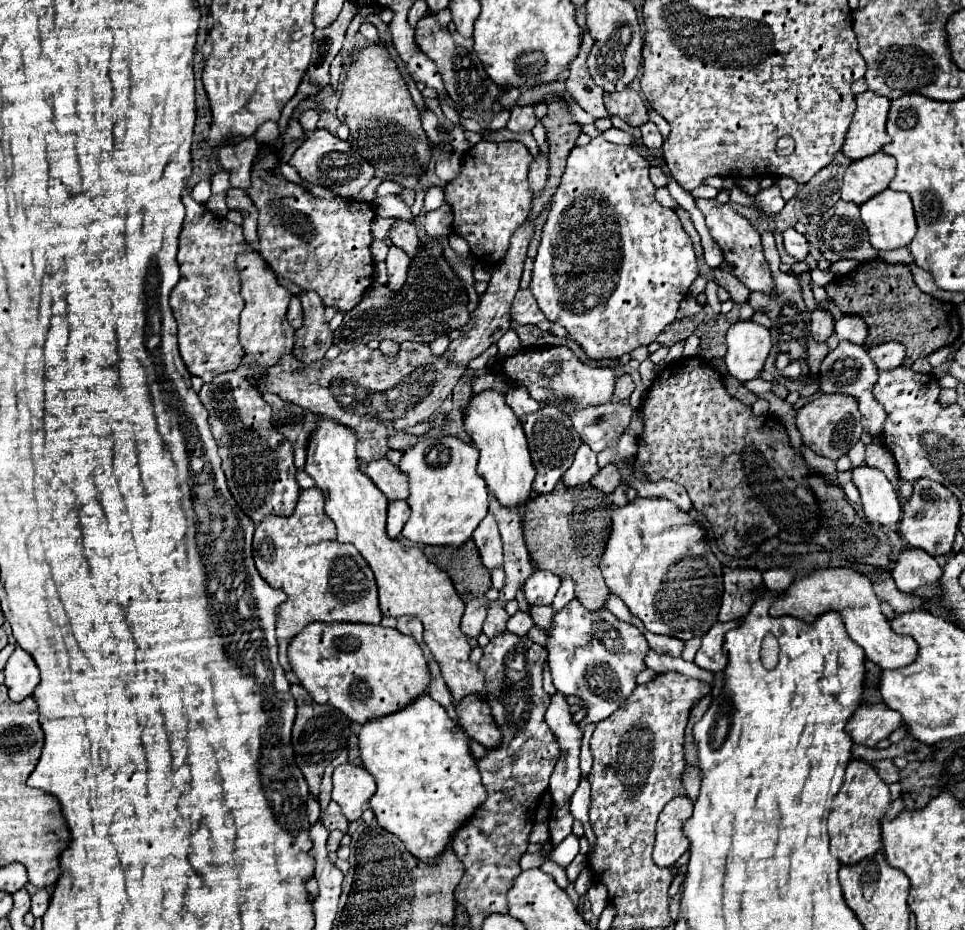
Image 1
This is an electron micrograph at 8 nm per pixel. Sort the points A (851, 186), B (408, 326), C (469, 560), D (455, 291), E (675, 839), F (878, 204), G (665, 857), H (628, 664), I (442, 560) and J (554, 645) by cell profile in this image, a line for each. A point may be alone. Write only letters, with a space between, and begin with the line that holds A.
A
B D
C I
E G
F
H J

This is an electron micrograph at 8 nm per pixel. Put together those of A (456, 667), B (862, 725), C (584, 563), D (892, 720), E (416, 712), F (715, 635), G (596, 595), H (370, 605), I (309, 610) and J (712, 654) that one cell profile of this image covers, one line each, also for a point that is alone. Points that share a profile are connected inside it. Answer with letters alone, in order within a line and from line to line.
A
B D
C G
E
F J
H I

